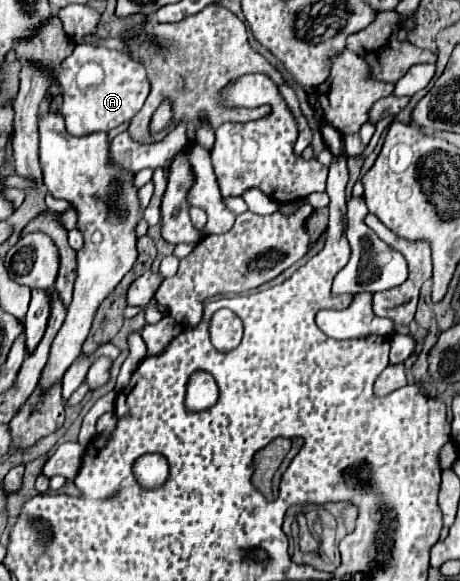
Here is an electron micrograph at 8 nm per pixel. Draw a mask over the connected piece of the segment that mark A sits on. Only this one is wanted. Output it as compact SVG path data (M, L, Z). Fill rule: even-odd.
M77 45L75 51L69 55L69 59L65 59L65 65L61 65L61 77L57 79L61 85L61 99L63 99L61 115L65 119L67 131L77 137L85 137L97 131L107 133L119 127L121 123L133 119L143 107L151 89L147 71L143 69L141 63L137 63L135 59L127 57L121 51L113 51L103 45ZM85 63L97 63L103 67L105 77L97 87L87 87L87 89L77 87L75 75Z

